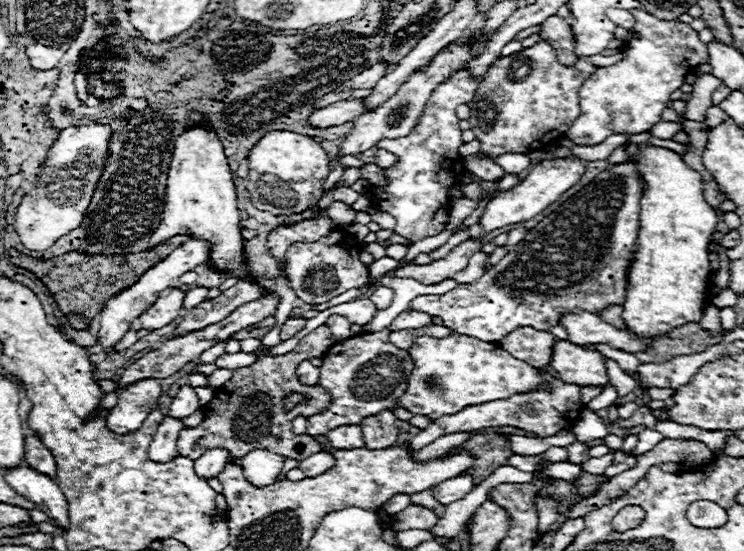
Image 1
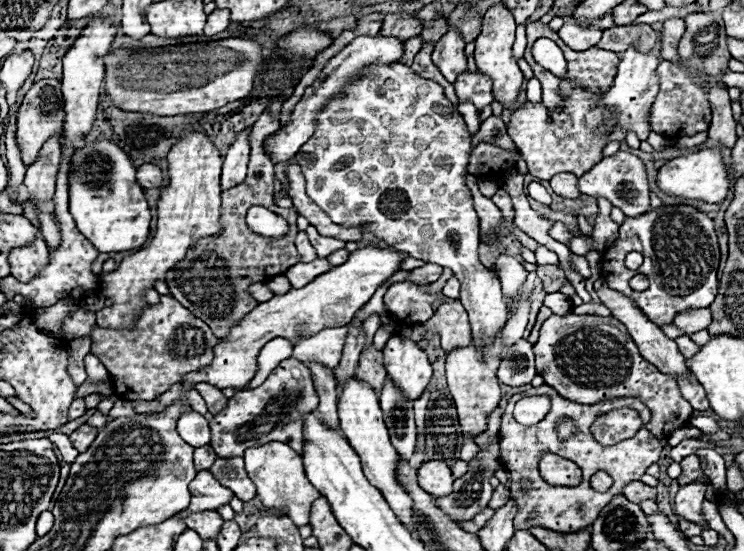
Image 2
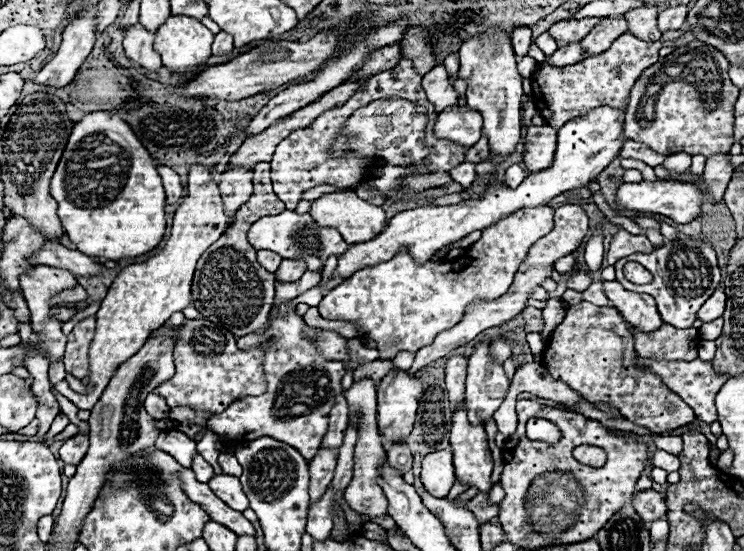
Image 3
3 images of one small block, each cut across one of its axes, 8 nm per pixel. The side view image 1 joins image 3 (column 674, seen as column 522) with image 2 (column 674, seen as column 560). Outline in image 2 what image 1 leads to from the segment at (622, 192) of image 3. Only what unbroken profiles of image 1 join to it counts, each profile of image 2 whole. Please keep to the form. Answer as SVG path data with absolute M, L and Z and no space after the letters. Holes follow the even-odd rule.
M704 148L700 152L690 152L690 154L668 160L658 170L656 182L662 188L662 192L666 192L670 196L704 200L704 202L710 202L710 204L722 202L728 194L728 170L726 170L726 164L724 164L718 148Z

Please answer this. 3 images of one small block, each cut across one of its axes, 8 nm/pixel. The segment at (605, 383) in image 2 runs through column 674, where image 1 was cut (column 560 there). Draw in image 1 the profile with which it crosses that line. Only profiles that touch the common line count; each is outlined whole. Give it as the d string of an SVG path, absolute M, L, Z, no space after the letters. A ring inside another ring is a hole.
M540 370L544 374L544 378L554 386L554 390L542 392L542 390L534 390L534 392L526 392L526 394L514 394L506 400L494 400L494 402L486 402L486 404L478 404L478 406L468 406L466 410L460 410L458 414L450 414L446 418L438 418L434 420L428 428L424 428L420 434L416 434L412 440L408 440L410 450L420 450L426 444L430 444L432 440L444 436L444 434L454 434L454 432L472 432L472 430L482 430L482 428L492 428L492 426L514 426L514 428L522 428L532 432L538 438L546 438L546 436L554 436L560 430L568 430L572 428L572 424L576 422L576 418L582 412L582 404L580 404L580 386L574 384L566 384L560 378L548 374L546 370Z

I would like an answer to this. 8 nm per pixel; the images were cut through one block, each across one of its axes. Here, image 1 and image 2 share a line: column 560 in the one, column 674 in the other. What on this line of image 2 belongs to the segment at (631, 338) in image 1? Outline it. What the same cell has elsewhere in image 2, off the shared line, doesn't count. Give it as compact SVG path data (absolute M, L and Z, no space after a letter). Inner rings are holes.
M684 310L680 314L676 314L674 318L674 326L682 330L682 334L694 334L694 332L700 332L700 330L706 330L706 326L710 326L712 322L712 314L710 310Z

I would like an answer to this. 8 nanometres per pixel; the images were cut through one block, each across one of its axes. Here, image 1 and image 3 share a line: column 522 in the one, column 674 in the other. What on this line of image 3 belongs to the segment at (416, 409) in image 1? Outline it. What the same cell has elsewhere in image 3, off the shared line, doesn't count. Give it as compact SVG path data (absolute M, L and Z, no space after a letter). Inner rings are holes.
M638 358L644 366L648 366L654 374L660 374L660 378L664 380L664 384L680 394L680 398L684 398L684 402L688 406L694 408L696 412L696 418L702 420L702 422L708 422L712 424L716 420L716 408L714 408L714 396L718 394L720 386L728 380L728 376L718 376L714 370L712 370L712 364L710 362L702 362L700 358L692 360L692 362L658 362L658 360L650 360L650 358Z

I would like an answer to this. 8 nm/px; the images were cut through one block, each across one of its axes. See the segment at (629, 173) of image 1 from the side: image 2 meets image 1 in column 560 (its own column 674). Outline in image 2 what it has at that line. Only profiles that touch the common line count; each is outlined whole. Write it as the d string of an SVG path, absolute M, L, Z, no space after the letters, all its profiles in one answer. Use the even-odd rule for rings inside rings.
M660 206L648 210L636 218L626 216L620 224L620 236L612 248L602 252L600 274L612 290L632 298L636 306L658 326L672 324L674 316L682 310L708 308L718 294L718 238L714 230L714 220L692 206ZM628 252L640 252L644 264L638 270L628 270L624 266L624 256ZM636 274L644 274L650 280L650 288L644 292L634 292L628 280Z

